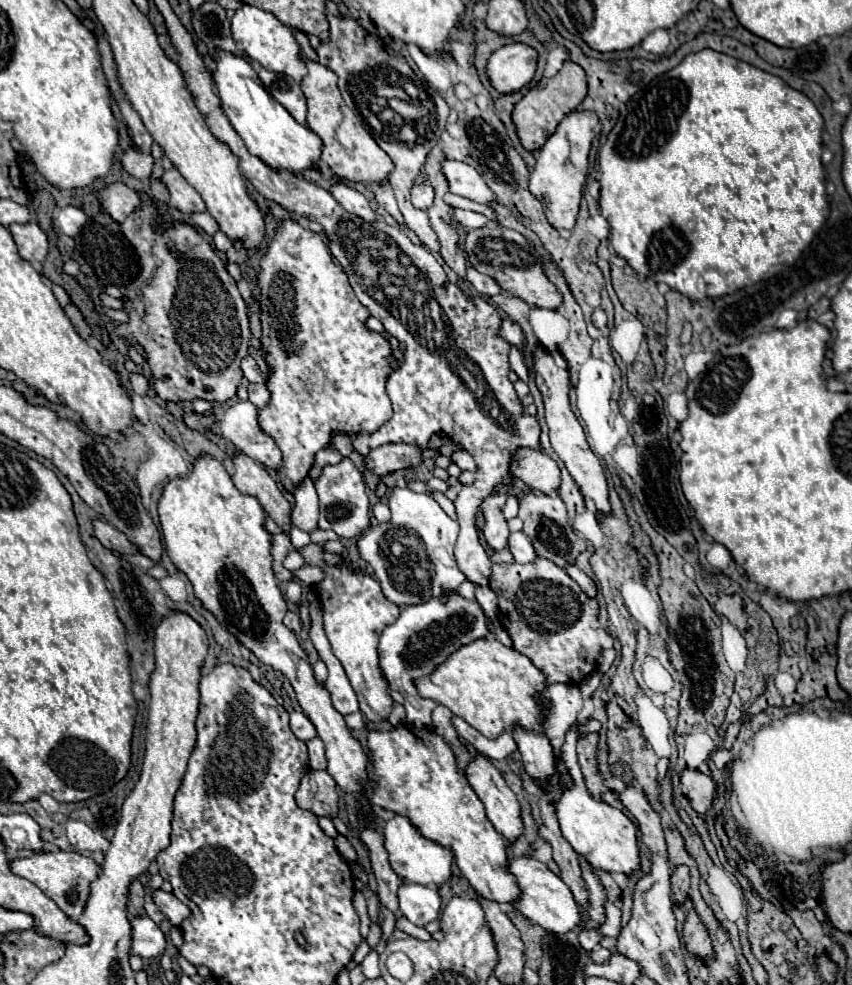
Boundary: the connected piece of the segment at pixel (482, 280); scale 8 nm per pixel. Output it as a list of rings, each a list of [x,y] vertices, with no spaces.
[[[473,267],[467,269],[467,281],[469,281],[481,295],[489,295],[489,297],[493,297],[493,295],[507,295],[507,291],[503,291],[503,289],[495,283],[495,279],[491,279],[489,275],[483,275],[483,273],[475,271]]]

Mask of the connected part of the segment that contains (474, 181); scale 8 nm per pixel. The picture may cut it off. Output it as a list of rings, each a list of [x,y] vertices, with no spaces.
[[[447,159],[443,163],[443,173],[449,181],[451,193],[457,193],[461,197],[467,197],[471,201],[485,203],[485,205],[495,201],[495,193],[487,187],[485,179],[471,165]]]

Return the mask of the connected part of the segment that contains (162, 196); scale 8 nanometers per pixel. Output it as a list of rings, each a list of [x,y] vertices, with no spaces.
[[[151,181],[151,193],[153,193],[155,201],[159,201],[159,203],[169,201],[169,191],[161,181]]]

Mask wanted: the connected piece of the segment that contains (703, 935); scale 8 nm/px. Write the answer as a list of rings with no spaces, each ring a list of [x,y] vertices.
[[[693,911],[683,927],[683,939],[685,939],[685,947],[691,955],[703,959],[703,961],[711,961],[713,953],[713,943],[711,943],[711,935],[707,931],[707,927],[701,923],[699,915]]]

